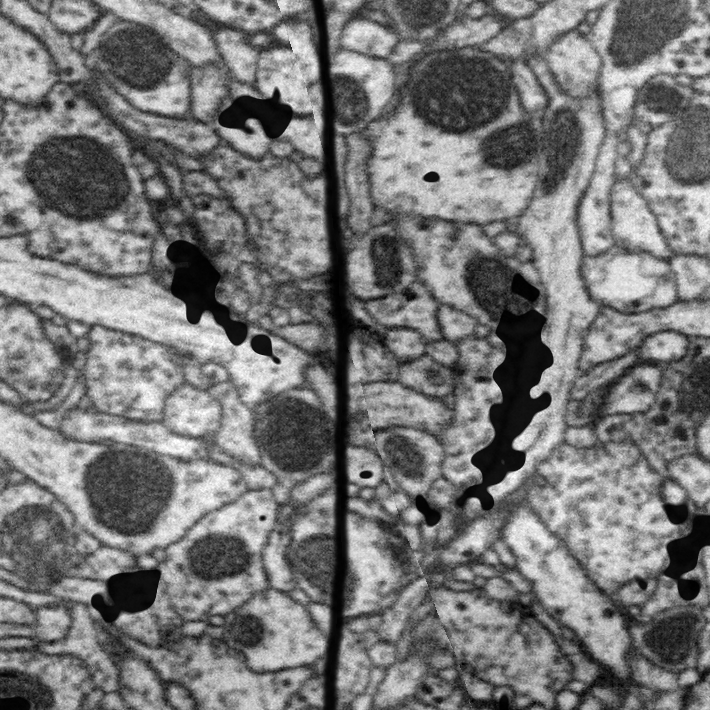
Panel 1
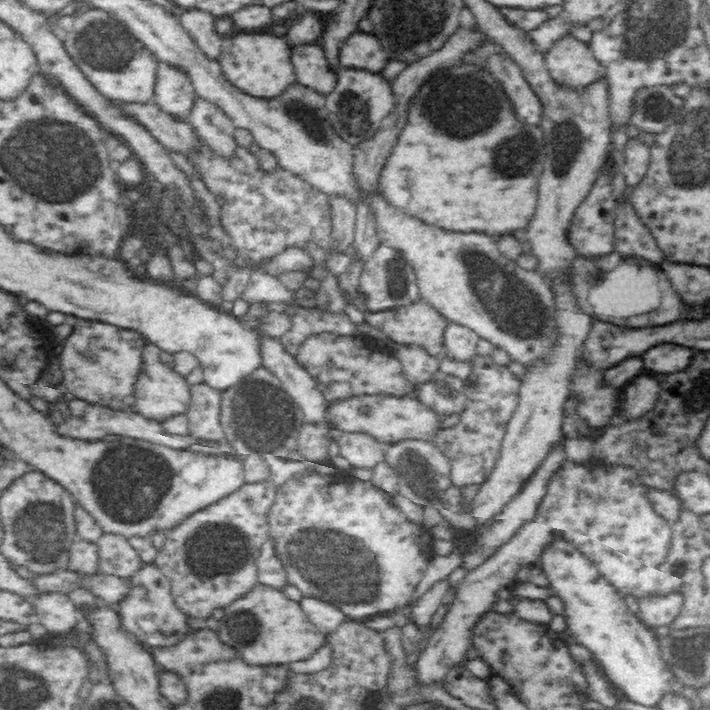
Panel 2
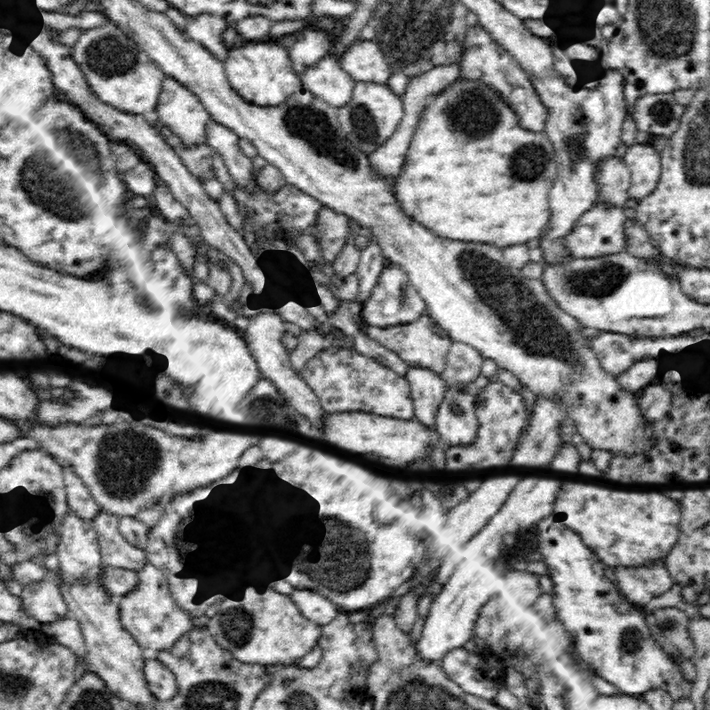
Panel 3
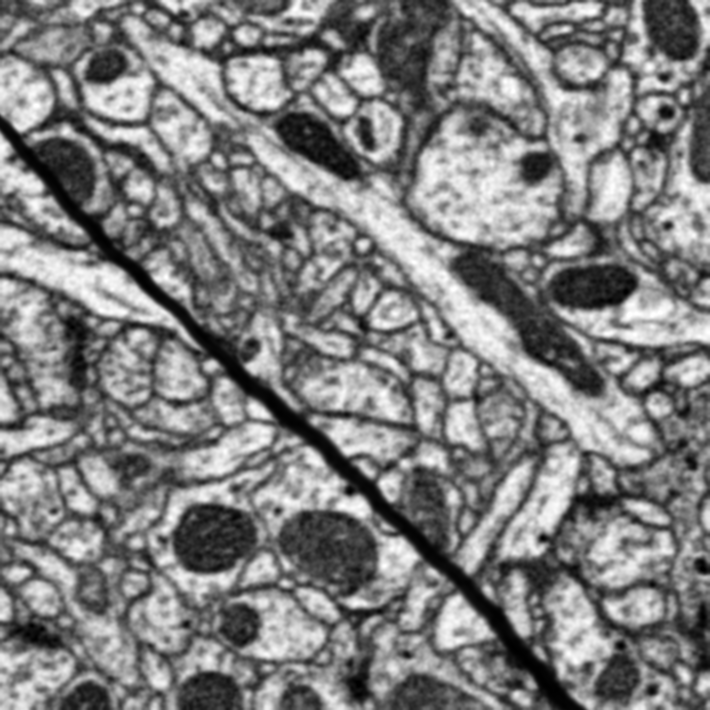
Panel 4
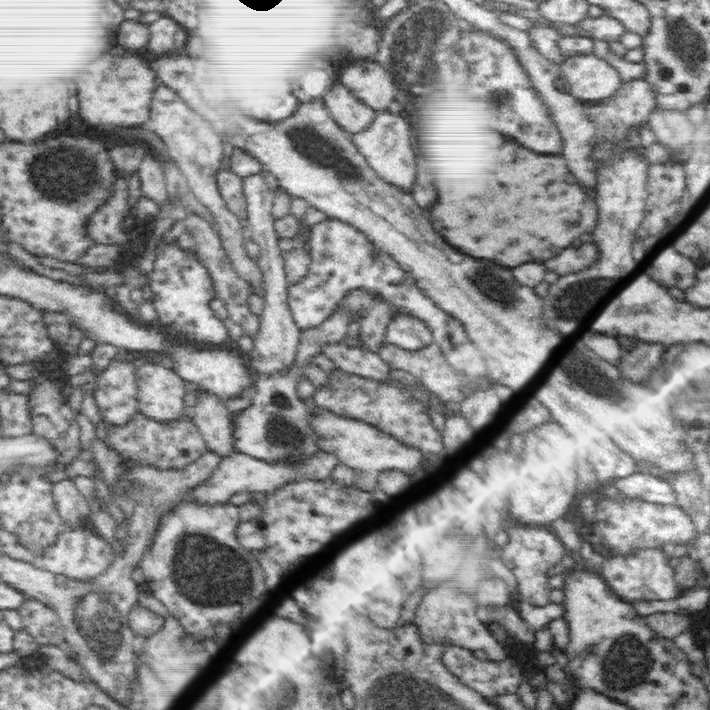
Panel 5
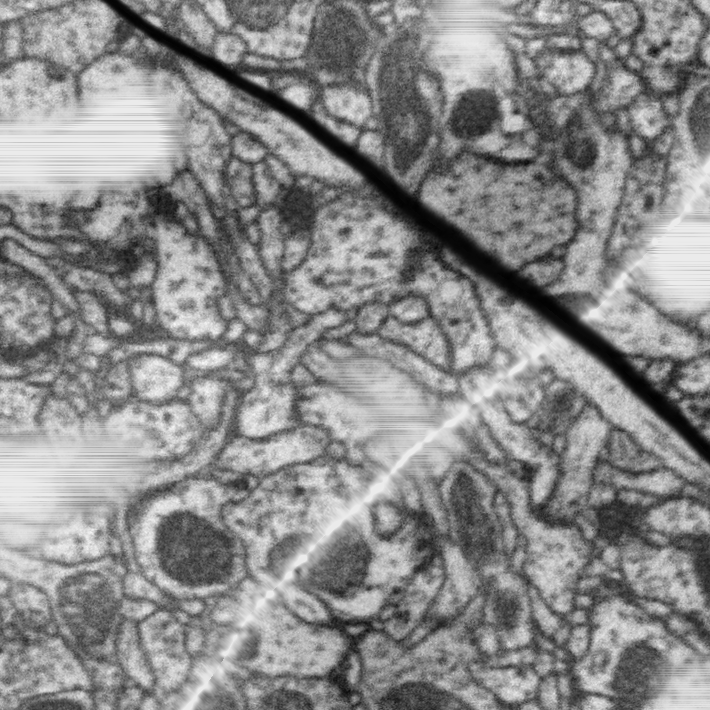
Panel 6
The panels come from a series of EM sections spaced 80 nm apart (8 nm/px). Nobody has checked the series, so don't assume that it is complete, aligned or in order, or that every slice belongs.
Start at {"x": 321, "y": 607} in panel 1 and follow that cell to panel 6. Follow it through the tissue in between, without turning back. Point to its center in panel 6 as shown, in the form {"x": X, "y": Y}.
{"x": 308, "y": 607}

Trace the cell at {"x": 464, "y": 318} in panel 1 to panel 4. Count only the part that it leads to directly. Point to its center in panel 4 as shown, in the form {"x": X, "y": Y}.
{"x": 461, "y": 378}

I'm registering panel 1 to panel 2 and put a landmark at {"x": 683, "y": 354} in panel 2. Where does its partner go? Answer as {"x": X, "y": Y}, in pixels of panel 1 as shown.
{"x": 687, "y": 345}

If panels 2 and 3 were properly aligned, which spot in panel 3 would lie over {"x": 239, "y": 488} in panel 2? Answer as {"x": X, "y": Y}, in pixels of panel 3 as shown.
{"x": 232, "y": 472}

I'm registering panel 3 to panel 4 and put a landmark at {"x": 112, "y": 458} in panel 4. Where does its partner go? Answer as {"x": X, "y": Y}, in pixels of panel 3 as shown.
{"x": 112, "y": 449}

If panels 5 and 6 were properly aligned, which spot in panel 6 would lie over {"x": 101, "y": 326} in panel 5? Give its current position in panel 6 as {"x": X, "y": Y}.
{"x": 102, "y": 316}

